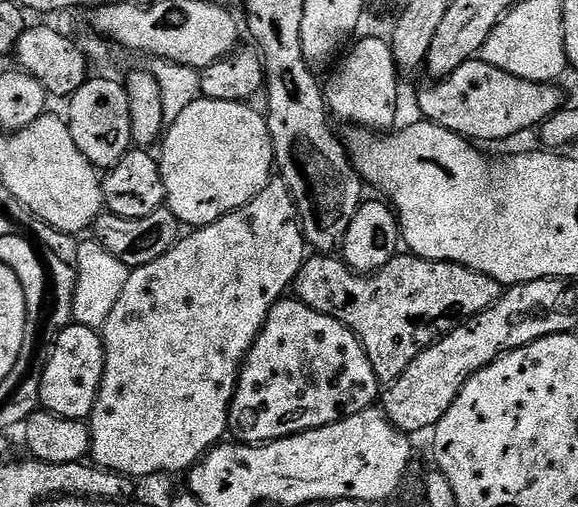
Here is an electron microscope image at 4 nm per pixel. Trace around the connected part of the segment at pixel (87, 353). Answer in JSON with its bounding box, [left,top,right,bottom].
[41,324,105,419]

